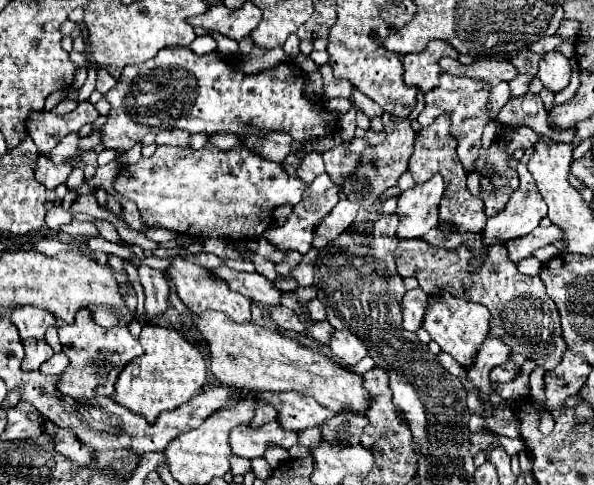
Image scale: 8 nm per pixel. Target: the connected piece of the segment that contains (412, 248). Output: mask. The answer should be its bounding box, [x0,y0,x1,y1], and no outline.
[395,239,567,370]

